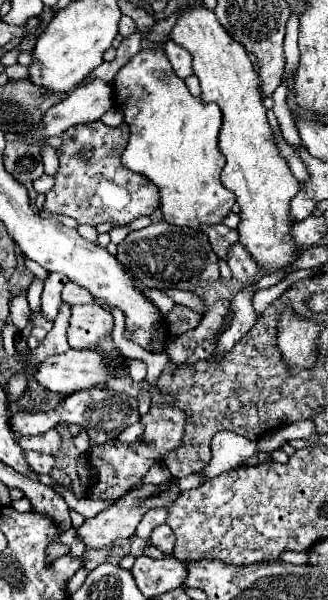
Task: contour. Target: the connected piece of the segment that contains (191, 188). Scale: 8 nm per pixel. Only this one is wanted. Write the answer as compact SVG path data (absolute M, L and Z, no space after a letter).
M148 48L140 50L136 56L132 56L114 76L114 98L116 106L124 116L124 122L130 128L130 140L126 150L122 152L122 164L146 176L152 184L160 190L160 210L164 214L164 220L168 224L176 226L210 226L224 220L226 214L230 214L236 196L222 186L220 172L224 168L224 156L218 148L218 134L222 126L222 112L218 104L204 104L200 98L194 98L184 80L174 76L174 70L164 54L162 48Z

